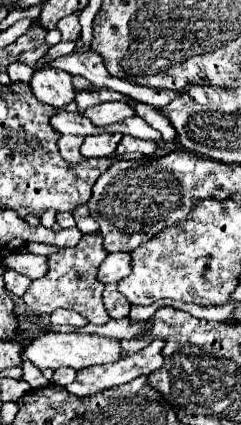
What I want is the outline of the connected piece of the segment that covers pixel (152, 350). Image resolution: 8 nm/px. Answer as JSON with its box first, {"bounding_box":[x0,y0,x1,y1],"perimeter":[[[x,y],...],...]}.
{"bounding_box":[69,339,163,397],"perimeter":[[[153,339],[145,349],[137,351],[135,355],[123,357],[115,363],[85,367],[83,371],[77,371],[75,381],[69,385],[69,393],[77,397],[87,397],[97,391],[129,383],[141,375],[149,375],[163,365],[163,345],[163,339]]]}

